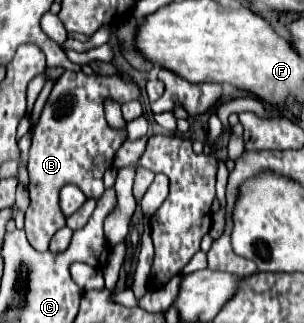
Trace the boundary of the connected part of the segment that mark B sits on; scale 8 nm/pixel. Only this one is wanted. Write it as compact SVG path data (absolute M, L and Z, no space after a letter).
M64 72L38 118L32 126L32 146L28 152L30 174L30 206L24 216L24 230L28 242L44 252L56 230L66 226L66 220L58 206L58 192L64 184L76 184L88 198L100 198L104 194L104 172L112 166L116 150L128 140L126 130L108 126L104 118L104 98L112 96L120 104L140 96L140 88L118 75L86 75L84 72Z

